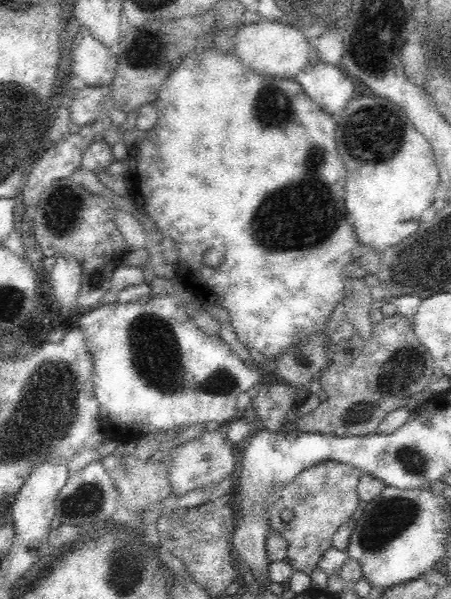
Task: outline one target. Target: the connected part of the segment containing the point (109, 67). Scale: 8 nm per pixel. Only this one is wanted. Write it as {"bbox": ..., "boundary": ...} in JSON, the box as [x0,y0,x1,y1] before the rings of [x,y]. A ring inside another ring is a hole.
{"bbox":[70,27,117,87],"boundary":[[[81,27],[73,39],[70,54],[72,74],[85,82],[86,87],[109,86],[117,67],[117,51],[103,45],[87,28]]]}

